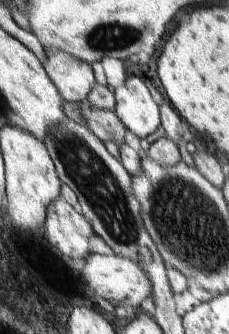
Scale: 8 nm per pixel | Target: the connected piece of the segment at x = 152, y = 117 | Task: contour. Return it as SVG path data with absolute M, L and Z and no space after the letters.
M127 77L126 81L115 89L116 109L114 113L137 137L147 138L161 125L159 107L151 97L151 91L139 77Z

